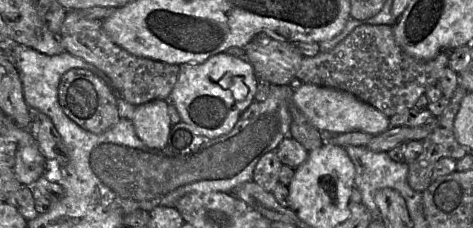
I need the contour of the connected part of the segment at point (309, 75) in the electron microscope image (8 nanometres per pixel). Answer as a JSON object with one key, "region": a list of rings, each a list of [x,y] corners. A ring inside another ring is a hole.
{"region":[[[390,25],[356,27],[333,49],[314,57],[303,57],[296,74],[298,83],[310,83],[347,91],[389,117],[413,108],[415,101],[448,67],[450,51],[441,51],[430,60],[407,55],[398,46]]]}

